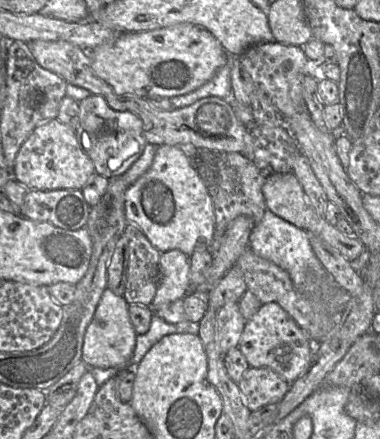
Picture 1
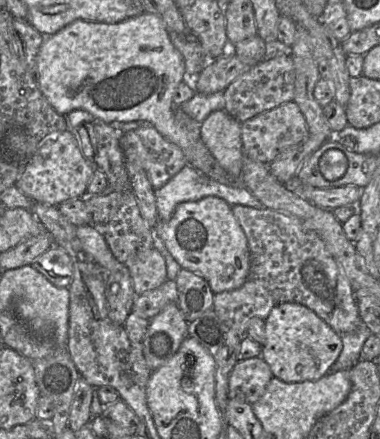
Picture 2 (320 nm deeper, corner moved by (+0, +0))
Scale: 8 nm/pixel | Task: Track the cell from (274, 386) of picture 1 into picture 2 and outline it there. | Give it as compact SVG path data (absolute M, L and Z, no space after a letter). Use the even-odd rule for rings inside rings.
M261 357L238 361L229 378L229 399L254 404L265 393L272 377L269 365Z

